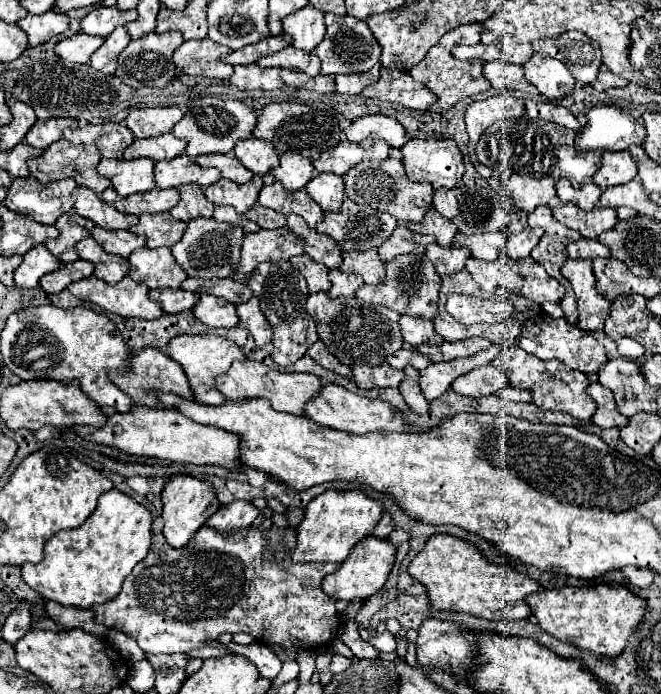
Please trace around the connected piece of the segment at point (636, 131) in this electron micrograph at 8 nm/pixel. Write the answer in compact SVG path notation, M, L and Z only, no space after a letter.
M597 105L587 113L587 123L575 137L575 145L579 151L623 151L635 143L643 143L645 127L641 119L635 119L631 111L619 109L615 105Z

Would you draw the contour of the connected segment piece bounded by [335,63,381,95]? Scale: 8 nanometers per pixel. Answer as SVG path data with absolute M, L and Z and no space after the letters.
M377 63L373 69L369 69L369 71L365 71L365 73L335 75L337 91L339 91L339 93L347 93L347 95L359 95L359 93L363 91L363 87L373 85L375 81L379 81L379 69L381 69L381 63Z

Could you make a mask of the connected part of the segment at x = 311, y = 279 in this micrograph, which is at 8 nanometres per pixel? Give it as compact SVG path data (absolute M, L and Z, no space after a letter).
M297 255L291 259L291 265L305 277L309 293L319 293L319 291L329 291L329 279L327 279L327 267L311 261L307 255Z

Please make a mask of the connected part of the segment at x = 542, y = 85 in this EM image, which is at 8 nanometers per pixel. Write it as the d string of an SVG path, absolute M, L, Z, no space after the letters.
M533 53L533 57L523 67L527 81L531 81L547 99L559 101L575 87L575 79L569 69L549 55Z

